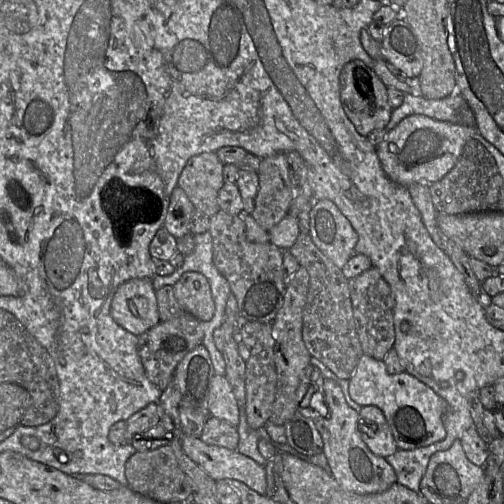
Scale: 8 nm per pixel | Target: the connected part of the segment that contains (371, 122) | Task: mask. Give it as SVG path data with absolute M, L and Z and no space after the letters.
M351 60L344 65L341 71L340 85L342 106L360 135L367 137L373 131L385 129L393 109L388 101L388 87L372 68L362 60Z

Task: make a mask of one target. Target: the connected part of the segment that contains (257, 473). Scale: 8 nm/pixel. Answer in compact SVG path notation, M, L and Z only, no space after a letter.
M183 434L182 448L215 481L235 479L260 494L266 494L267 480L264 465L238 452L236 449L209 445L199 437Z

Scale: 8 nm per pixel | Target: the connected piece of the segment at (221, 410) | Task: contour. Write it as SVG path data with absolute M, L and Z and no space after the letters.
M215 374L209 387L209 413L237 427L239 404L225 375Z

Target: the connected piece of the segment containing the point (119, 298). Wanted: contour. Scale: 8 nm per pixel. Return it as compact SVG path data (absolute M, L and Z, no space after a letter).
M130 279L113 295L110 315L128 332L139 336L160 322L152 279Z

